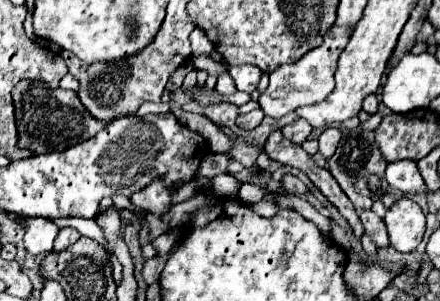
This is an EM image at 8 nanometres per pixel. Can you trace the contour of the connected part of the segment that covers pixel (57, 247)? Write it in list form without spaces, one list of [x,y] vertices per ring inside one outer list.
[[[71,227],[62,228],[59,230],[58,235],[54,241],[53,250],[60,252],[66,250],[69,246],[74,244],[81,234]]]

